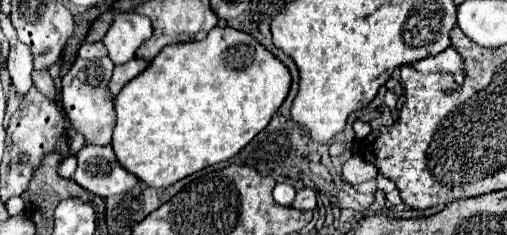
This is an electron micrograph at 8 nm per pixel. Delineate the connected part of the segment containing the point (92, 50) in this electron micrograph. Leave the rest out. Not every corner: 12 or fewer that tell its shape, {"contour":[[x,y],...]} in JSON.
{"contour":[[84,42],[78,56],[84,60],[96,60],[106,56],[102,42]]}

